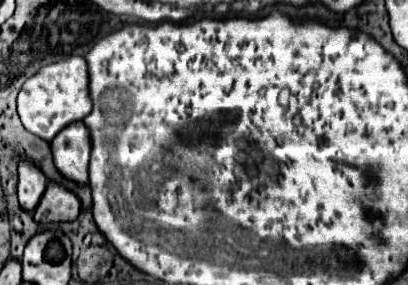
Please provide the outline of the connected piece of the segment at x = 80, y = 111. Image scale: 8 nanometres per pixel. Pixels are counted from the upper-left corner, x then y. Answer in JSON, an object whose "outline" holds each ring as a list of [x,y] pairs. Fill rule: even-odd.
{"outline":[[[73,55],[69,59],[41,67],[31,79],[27,79],[17,97],[17,111],[25,129],[33,135],[51,141],[63,127],[83,119],[91,109],[89,97],[89,69],[85,57]]]}

